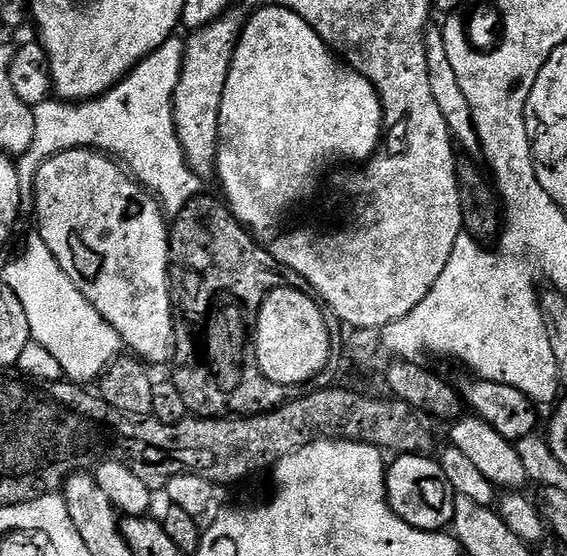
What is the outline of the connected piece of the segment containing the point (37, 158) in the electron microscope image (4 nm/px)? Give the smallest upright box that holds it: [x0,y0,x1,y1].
[19,39,202,213]

